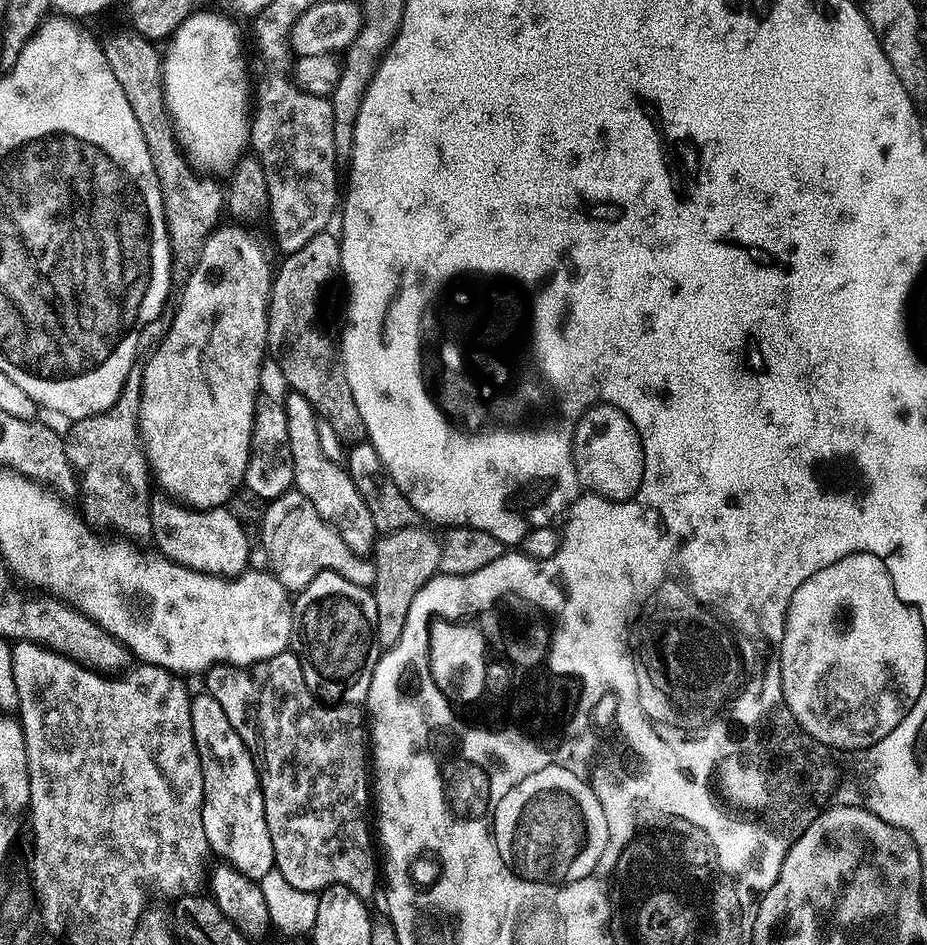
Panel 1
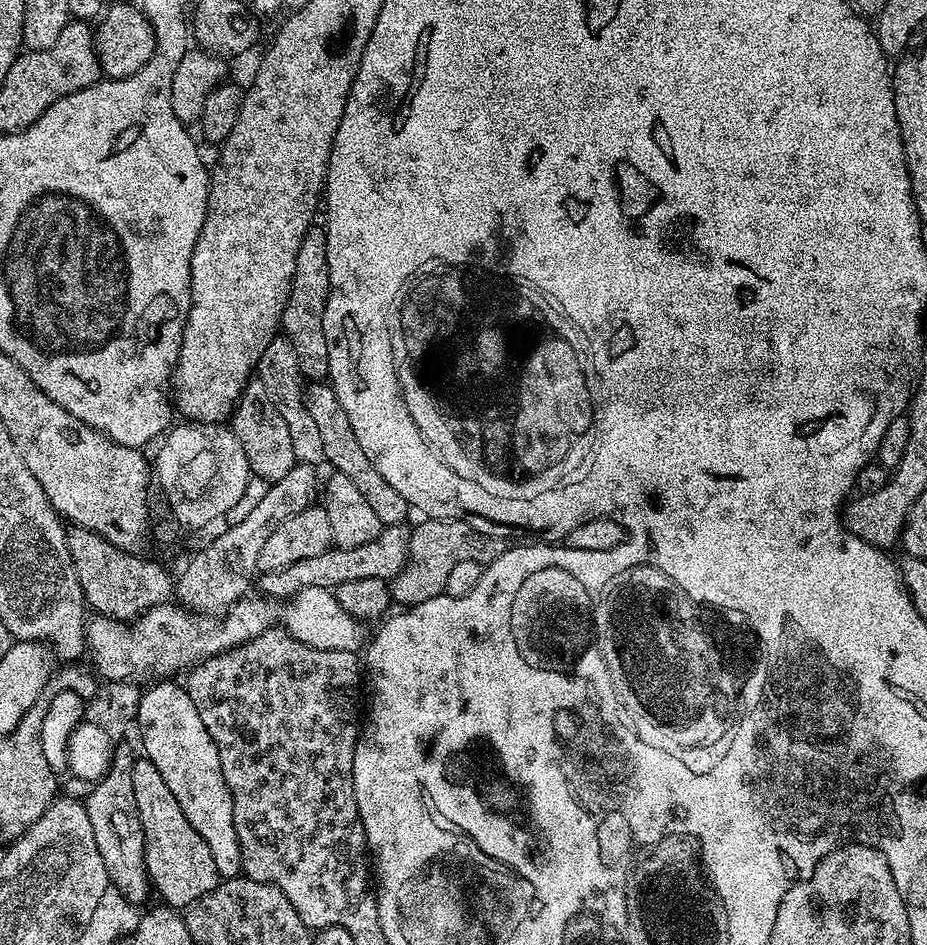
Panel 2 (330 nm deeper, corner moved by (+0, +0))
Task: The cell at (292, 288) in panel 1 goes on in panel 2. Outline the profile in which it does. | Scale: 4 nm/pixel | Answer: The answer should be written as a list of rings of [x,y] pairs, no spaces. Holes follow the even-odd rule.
[[[309,226],[298,246],[298,262],[292,264],[292,285],[284,302],[284,313],[278,324],[283,335],[292,343],[298,356],[300,373],[305,381],[320,382],[330,367],[328,359],[329,333],[324,327],[324,303],[328,300],[328,234],[323,227]]]

